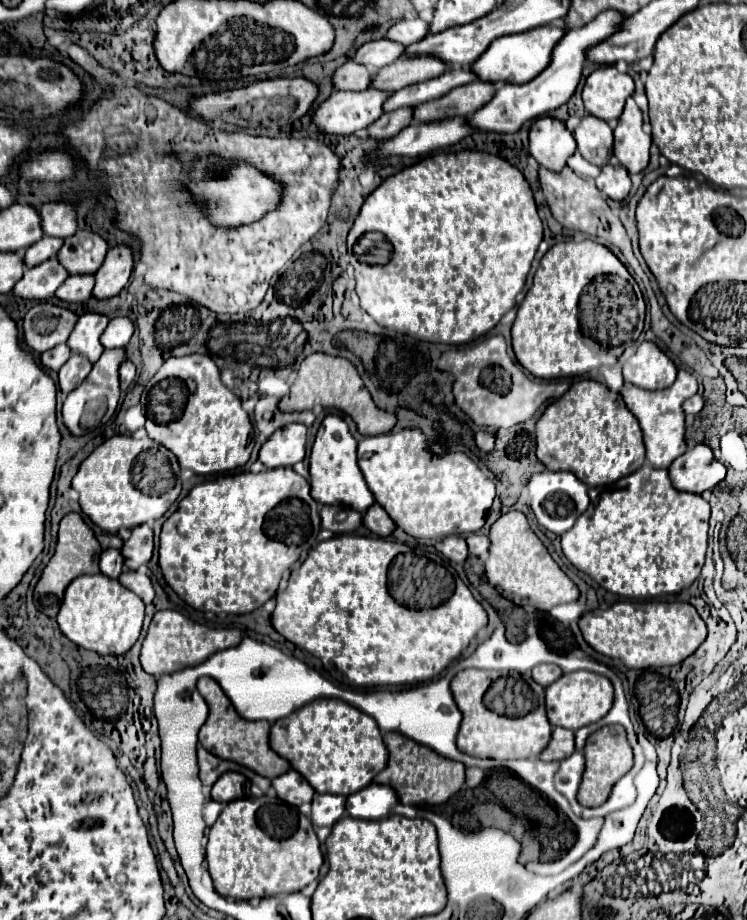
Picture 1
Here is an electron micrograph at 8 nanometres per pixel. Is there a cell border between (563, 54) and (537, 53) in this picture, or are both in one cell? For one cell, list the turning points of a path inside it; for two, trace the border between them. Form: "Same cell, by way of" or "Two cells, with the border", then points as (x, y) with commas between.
Two cells, with the border (530, 80), (536, 78), (540, 72), (543, 72), (549, 66), (549, 61), (552, 61), (553, 49), (562, 41), (565, 33), (567, 33), (567, 29)

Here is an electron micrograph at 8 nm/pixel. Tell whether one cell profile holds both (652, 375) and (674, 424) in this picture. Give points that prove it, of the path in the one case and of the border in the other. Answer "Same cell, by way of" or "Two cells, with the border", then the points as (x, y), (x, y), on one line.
Two cells, with the border (625, 383), (633, 384), (644, 390), (663, 390), (664, 388), (669, 388), (676, 381), (677, 369), (679, 368)

